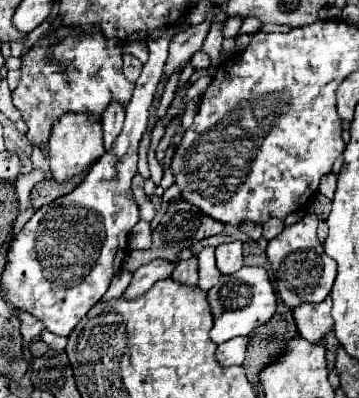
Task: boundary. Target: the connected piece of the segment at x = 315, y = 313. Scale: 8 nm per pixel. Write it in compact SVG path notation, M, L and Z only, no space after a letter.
M331 298L319 304L301 304L293 308L293 318L297 320L299 334L309 342L319 342L333 328L331 318Z

